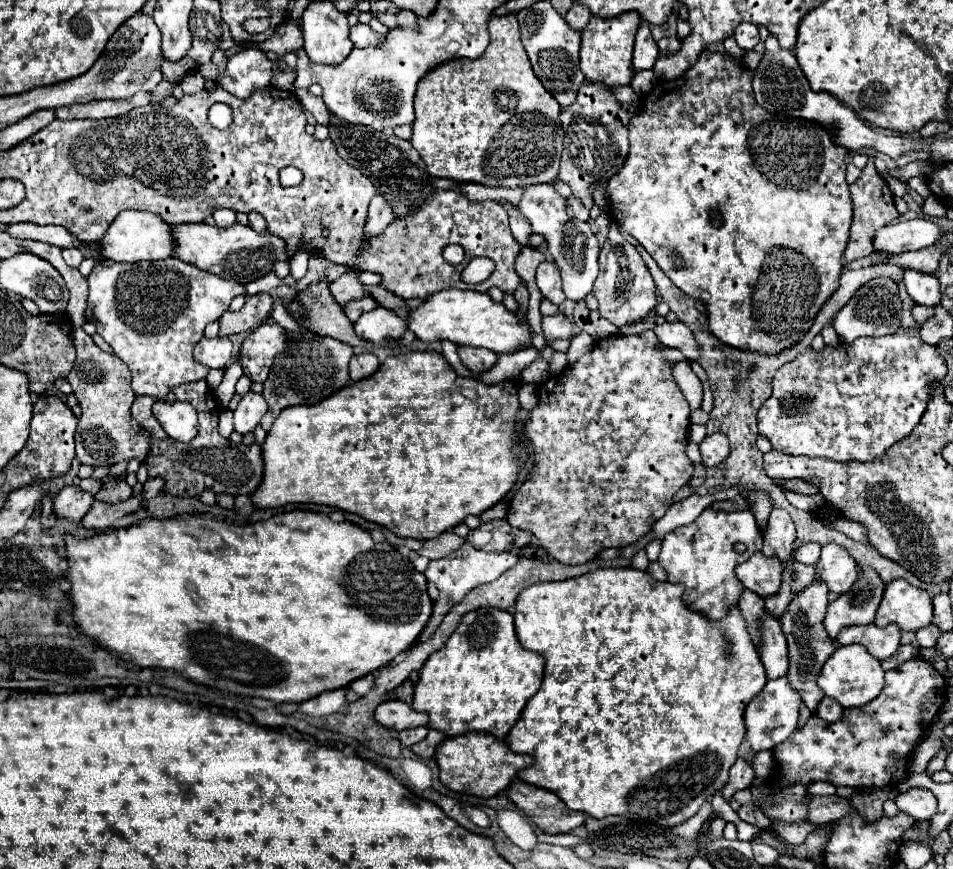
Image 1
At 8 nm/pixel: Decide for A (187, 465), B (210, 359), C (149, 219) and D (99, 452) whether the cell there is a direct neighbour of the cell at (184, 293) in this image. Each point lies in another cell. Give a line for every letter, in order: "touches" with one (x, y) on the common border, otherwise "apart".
A: touches (180, 384)
B: touches (195, 358)
C: touches (136, 261)
D: touches (128, 369)

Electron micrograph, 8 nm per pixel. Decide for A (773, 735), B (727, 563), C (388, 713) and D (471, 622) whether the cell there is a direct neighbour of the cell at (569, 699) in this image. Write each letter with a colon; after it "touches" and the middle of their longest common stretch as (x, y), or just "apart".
A: touches (746, 708)
B: touches (696, 610)
C: apart
D: touches (542, 674)

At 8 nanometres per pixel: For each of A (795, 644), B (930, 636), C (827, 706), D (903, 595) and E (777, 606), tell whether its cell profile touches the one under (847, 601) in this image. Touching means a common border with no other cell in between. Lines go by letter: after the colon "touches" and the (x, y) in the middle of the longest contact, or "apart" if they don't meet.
A: touches (824, 624)
B: apart
C: apart
D: touches (879, 603)
E: apart

